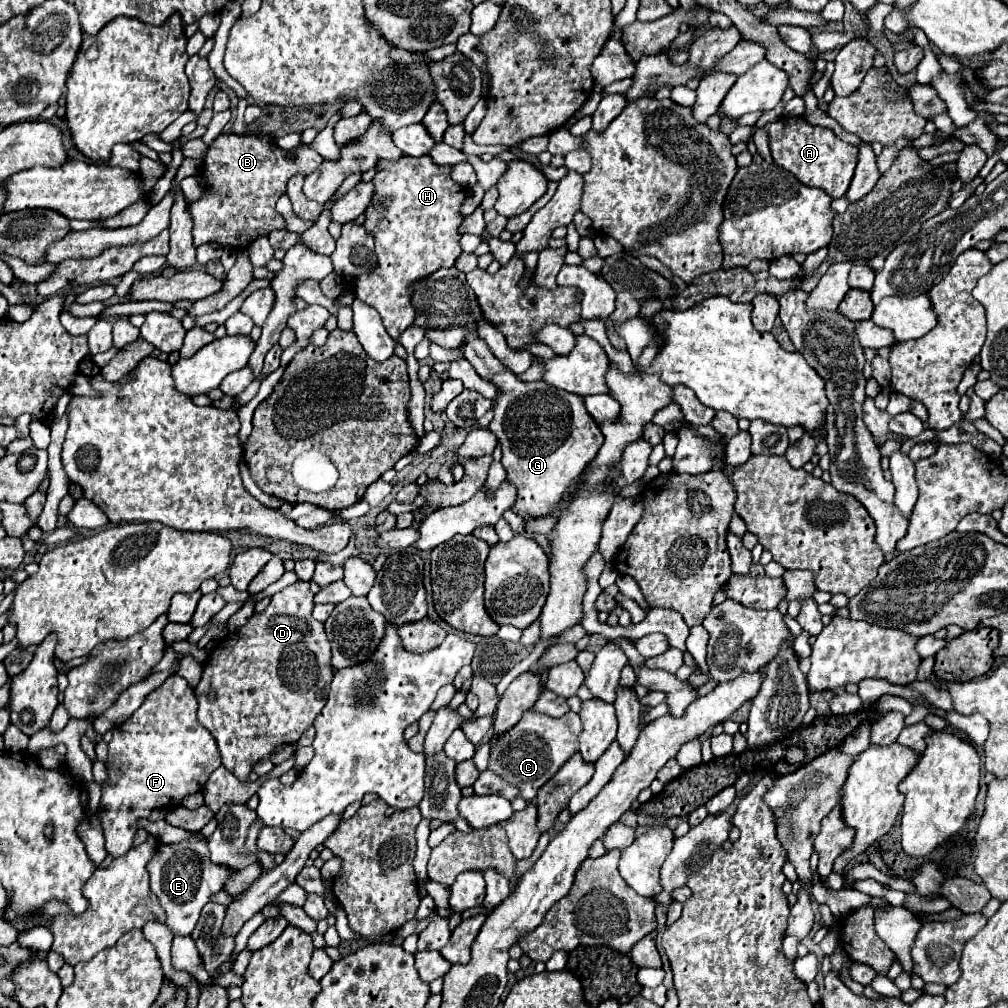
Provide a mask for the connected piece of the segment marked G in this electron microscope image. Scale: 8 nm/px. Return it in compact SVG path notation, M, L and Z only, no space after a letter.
M475 334L469 336L461 350L479 376L493 380L493 384L501 388L489 430L497 436L503 448L501 464L507 470L507 480L517 486L517 502L513 504L513 510L521 516L531 514L535 518L549 514L573 480L579 478L597 456L603 444L599 424L585 410L581 396L551 388L545 382L519 382L517 376L503 368L491 354L483 338Z

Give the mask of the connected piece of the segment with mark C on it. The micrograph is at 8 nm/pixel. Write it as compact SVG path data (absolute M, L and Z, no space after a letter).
M527 710L521 716L519 724L511 728L511 732L505 732L503 736L493 736L489 740L489 770L509 784L515 784L525 800L533 800L537 796L537 790L563 766L565 760L569 760L579 750L579 732L581 720L575 712L567 712L567 716L561 718L551 718L541 712Z

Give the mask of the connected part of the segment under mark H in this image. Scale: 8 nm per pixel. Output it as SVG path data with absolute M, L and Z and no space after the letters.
M429 156L379 160L373 186L373 202L365 210L363 228L375 240L379 266L367 276L369 284L365 284L365 276L361 276L359 282L355 280L355 296L379 312L391 338L399 338L415 318L407 286L439 268L453 266L461 254L459 226L465 220L461 206L467 198L467 190L451 178L451 166L439 166Z

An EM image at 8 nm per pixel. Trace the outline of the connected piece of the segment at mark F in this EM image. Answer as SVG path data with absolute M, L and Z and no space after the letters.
M179 674L169 676L157 690L153 690L139 710L133 716L113 730L113 740L109 742L109 756L107 756L107 772L109 782L103 786L101 796L101 826L105 832L105 846L107 852L117 858L123 856L131 848L133 834L137 832L137 820L147 818L153 808L173 808L179 806L181 800L193 792L201 792L209 774L221 766L219 748L215 738L207 728L203 728L197 720L197 700L195 692L187 684L185 678Z

